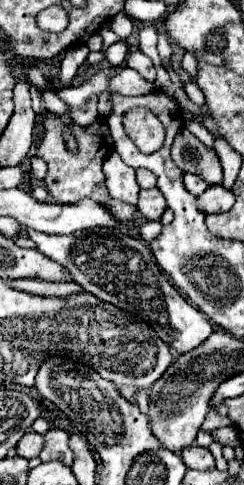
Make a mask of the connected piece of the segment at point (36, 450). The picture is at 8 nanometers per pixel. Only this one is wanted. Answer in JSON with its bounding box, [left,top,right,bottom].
[16,432,44,460]

